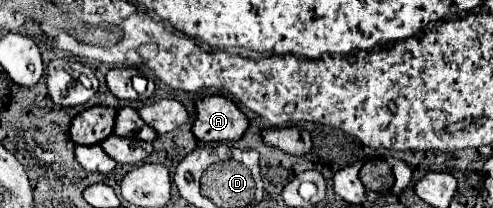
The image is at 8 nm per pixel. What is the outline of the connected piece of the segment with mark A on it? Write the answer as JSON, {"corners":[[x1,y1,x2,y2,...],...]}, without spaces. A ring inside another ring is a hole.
{"corners":[[205,97,197,103,193,135,205,143,239,141,249,129,245,113,227,97]]}

